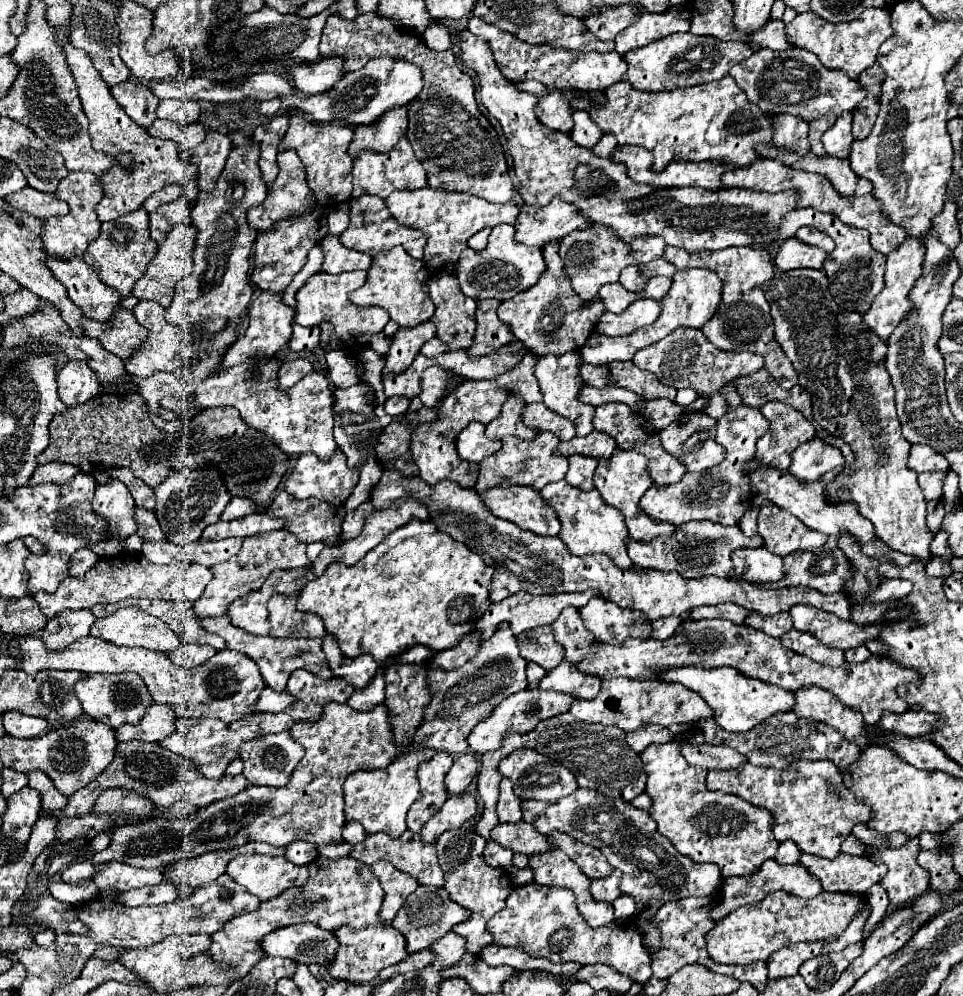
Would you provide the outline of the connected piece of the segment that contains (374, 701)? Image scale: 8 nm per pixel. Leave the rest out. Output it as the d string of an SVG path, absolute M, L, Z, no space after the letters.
M378 670L376 678L368 684L368 688L356 690L348 698L348 704L354 710L372 710L374 706L378 706L382 702L384 702L384 678L382 678L382 670Z

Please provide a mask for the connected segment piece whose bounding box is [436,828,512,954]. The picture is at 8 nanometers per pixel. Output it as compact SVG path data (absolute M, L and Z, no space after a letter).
M472 828L448 830L436 842L440 868L444 870L444 880L446 880L444 888L448 890L450 900L454 900L456 904L470 910L468 920L456 924L452 930L466 938L466 950L472 954L478 954L480 948L484 948L484 946L488 946L488 942L492 942L492 936L486 930L486 922L504 908L506 896L512 890L508 872L501 868L490 868L484 862L484 856L482 856L484 846L486 846L486 840L480 834L476 834L476 830L472 830Z

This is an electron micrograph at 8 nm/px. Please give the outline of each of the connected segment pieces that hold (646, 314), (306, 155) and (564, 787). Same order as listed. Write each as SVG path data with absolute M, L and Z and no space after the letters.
M634 300L622 314L606 312L598 322L598 334L604 336L624 336L646 324L652 324L662 312L662 304L658 300Z
M290 116L290 128L280 144L280 150L294 148L306 168L306 182L310 190L320 198L326 206L338 206L352 198L352 158L348 156L348 146L354 138L352 126L338 124L318 124L306 116Z
M518 748L510 756L506 756L500 762L500 774L508 776L514 782L514 792L520 800L550 802L550 800L570 796L574 790L578 790L578 782L576 782L574 774L570 774L570 770L566 770L566 766L552 762L548 756L542 756L532 748Z

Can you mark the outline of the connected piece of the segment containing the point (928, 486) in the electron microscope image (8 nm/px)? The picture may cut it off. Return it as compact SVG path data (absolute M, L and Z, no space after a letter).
M922 472L922 474L918 474L918 484L920 484L926 500L940 500L944 478L946 478L946 472Z

